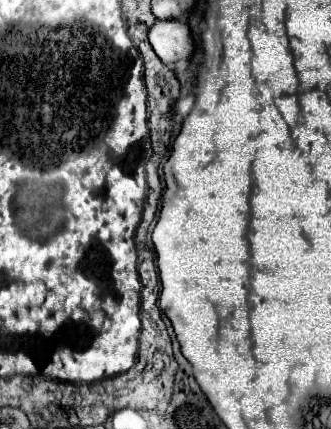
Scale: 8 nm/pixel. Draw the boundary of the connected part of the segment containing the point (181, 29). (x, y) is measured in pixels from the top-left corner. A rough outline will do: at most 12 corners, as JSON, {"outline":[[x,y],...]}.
{"outline":[[157,20],[149,42],[167,66],[189,60],[189,26]]}

